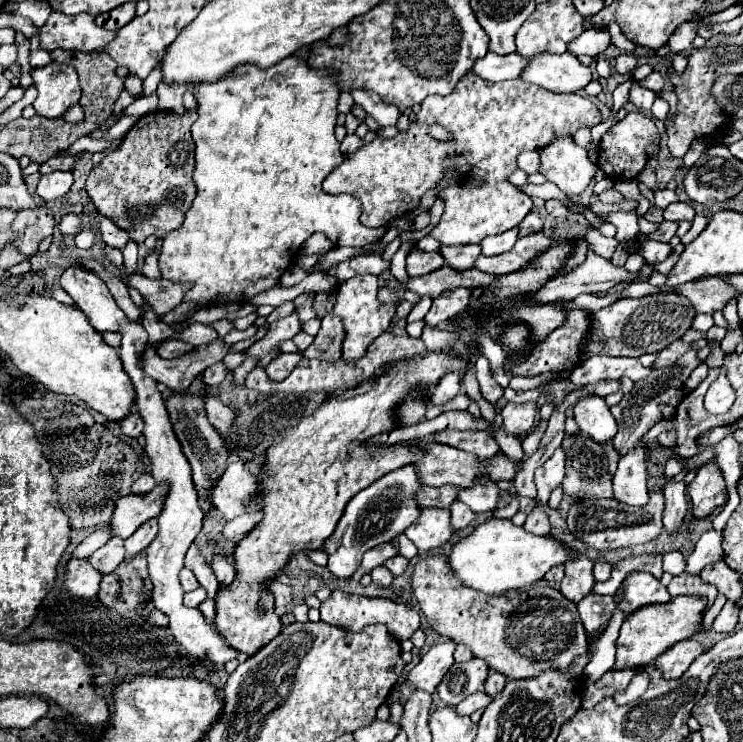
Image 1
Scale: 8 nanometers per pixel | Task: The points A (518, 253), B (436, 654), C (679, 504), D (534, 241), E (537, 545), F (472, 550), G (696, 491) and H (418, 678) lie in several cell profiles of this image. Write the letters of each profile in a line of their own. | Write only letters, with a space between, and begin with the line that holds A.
A D
B H
C
E F
G

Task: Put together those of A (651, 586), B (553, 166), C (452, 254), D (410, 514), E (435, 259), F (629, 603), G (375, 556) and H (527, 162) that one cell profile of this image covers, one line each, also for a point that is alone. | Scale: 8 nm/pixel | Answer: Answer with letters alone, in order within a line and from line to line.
A F
B
C
D
E
G
H

